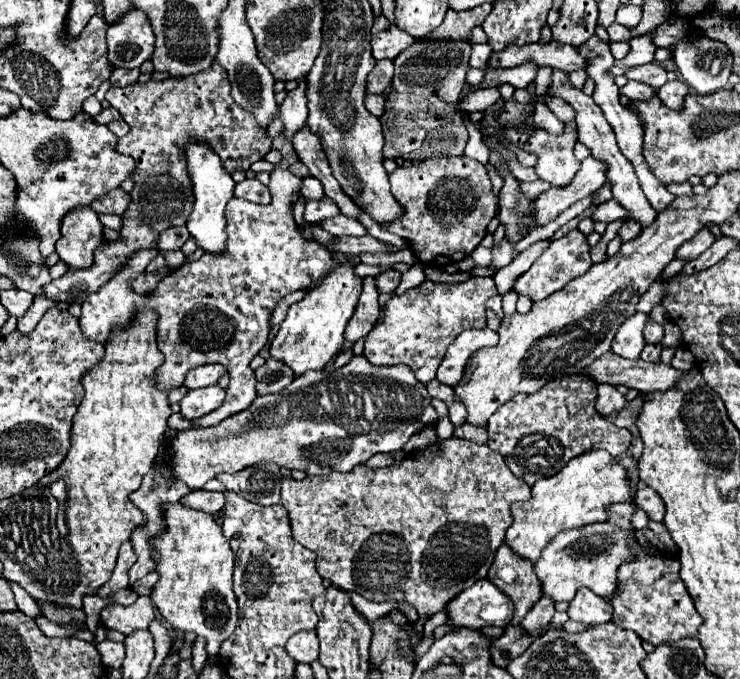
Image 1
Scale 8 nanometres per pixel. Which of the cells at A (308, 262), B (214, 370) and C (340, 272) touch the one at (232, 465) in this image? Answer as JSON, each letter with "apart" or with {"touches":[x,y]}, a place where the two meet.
{"A":{"touches":[226,417]},"B":"apart","C":{"touches":[310,370]}}

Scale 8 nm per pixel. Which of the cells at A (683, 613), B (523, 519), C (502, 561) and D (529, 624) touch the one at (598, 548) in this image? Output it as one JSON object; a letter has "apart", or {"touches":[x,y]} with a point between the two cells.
{"A":{"touches":[626,562]},"B":{"touches":[567,530]},"C":{"touches":[537,578]},"D":{"touches":[549,597]}}

